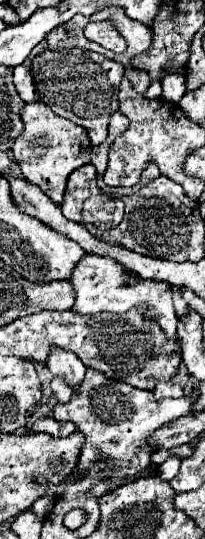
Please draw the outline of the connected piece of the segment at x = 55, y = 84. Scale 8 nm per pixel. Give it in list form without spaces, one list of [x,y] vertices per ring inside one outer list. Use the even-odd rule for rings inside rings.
[[[71,48],[69,52],[45,50],[33,60],[31,74],[41,102],[57,116],[83,126],[93,146],[105,140],[109,116],[117,110],[117,88],[123,78],[123,66],[119,62],[79,48]]]

